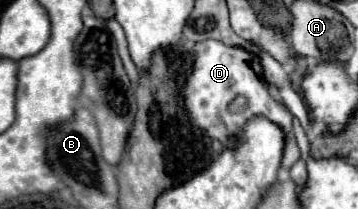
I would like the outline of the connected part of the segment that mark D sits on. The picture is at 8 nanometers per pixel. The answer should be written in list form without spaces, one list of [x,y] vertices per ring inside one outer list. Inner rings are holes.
[[[215,39],[195,45],[195,67],[193,67],[191,79],[187,79],[187,99],[183,99],[183,103],[187,103],[187,113],[191,115],[191,123],[199,123],[199,127],[203,127],[203,129],[207,129],[205,127],[207,115],[211,115],[209,121],[217,123],[215,133],[219,135],[223,145],[231,145],[229,135],[239,133],[239,127],[243,127],[243,123],[247,119],[251,119],[251,115],[267,115],[267,119],[271,119],[273,123],[279,123],[283,127],[283,131],[287,133],[283,169],[289,169],[299,159],[299,149],[297,149],[297,143],[295,143],[293,131],[291,131],[293,115],[283,105],[275,103],[271,99],[271,95],[267,93],[263,79],[261,79],[261,63],[255,53],[249,53],[241,47],[227,47]],[[235,97],[247,99],[247,107],[241,113],[231,113],[227,109]]]

